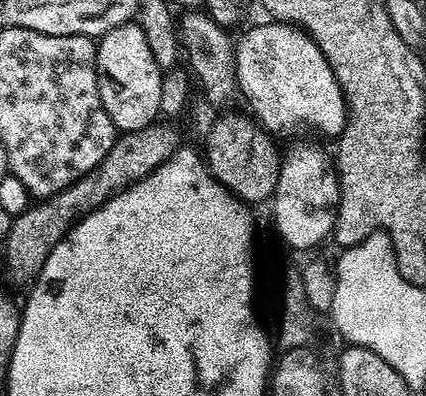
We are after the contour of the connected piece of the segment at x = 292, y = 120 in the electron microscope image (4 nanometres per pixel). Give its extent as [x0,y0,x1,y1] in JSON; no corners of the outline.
[234,22,348,137]

